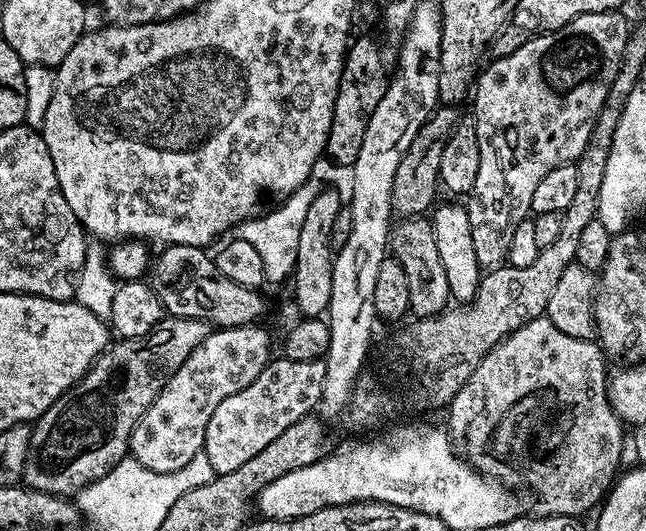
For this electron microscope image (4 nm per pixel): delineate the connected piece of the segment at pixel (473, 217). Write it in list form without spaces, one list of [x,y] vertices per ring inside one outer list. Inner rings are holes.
[[[610,11],[604,13],[582,14],[574,18],[568,25],[562,26],[556,32],[543,33],[535,36],[526,42],[524,46],[519,46],[518,50],[505,57],[498,57],[491,61],[489,68],[479,73],[474,81],[474,96],[476,92],[476,129],[478,130],[478,154],[482,154],[482,159],[478,161],[478,178],[474,178],[474,186],[466,200],[468,217],[470,218],[470,234],[474,238],[474,254],[478,254],[478,262],[481,269],[491,270],[501,267],[508,259],[510,250],[510,238],[514,238],[514,230],[518,222],[529,219],[534,202],[534,190],[554,166],[562,166],[575,162],[586,150],[586,142],[590,142],[590,130],[594,130],[594,122],[598,118],[598,110],[602,110],[602,102],[606,102],[606,94],[610,90],[610,85],[614,82],[614,74],[618,74],[618,62],[622,62],[622,50],[626,50],[626,42],[630,31],[630,23],[623,16],[624,12]]]

